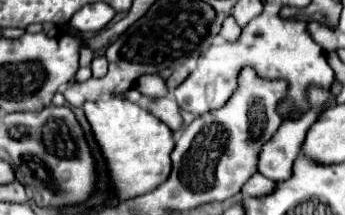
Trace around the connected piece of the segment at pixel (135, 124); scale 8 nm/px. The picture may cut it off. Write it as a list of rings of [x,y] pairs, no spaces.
[[[100,98],[96,102],[84,104],[86,118],[92,124],[94,136],[108,160],[108,170],[112,174],[112,186],[120,198],[134,198],[152,188],[158,188],[172,172],[172,148],[176,146],[174,132],[152,112],[140,108],[130,100],[120,98]]]

